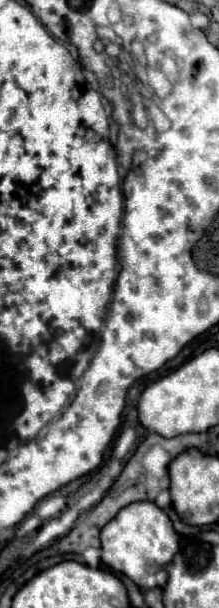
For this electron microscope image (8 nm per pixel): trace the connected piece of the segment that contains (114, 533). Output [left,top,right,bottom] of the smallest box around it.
[101,501,179,589]

